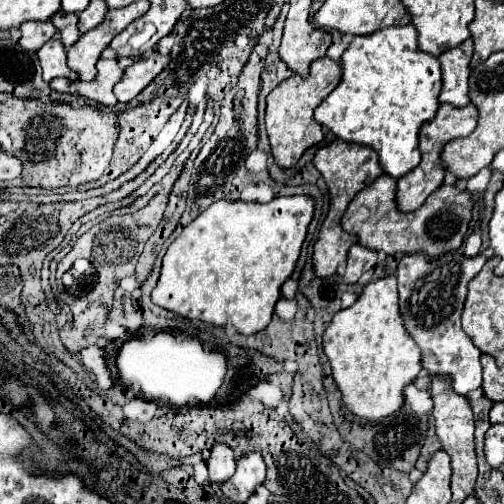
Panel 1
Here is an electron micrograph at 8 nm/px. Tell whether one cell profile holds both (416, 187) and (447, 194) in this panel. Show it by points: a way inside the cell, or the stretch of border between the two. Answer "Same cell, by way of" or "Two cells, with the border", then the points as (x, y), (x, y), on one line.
Two cells, with the border (397, 180), (396, 204), (398, 204), (399, 210), (404, 213), (411, 213), (419, 209), (426, 202), (426, 199), (443, 185)

